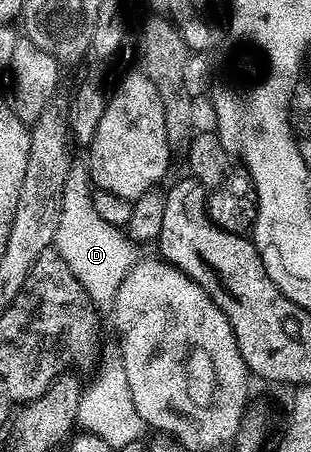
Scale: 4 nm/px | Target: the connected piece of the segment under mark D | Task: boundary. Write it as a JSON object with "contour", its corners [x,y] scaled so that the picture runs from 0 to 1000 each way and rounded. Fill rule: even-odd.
{"contour":[[[225,363],[215,378],[215,414],[203,414],[190,502],[177,527],[177,546],[203,573],[215,573],[215,591],[228,591],[228,608],[254,617],[267,644],[280,648],[302,677],[360,677],[370,653],[383,644],[383,626],[428,597],[447,575],[444,551],[405,518],[373,507],[357,493],[318,485],[299,447],[302,412],[286,398],[286,376],[270,363]]]}

